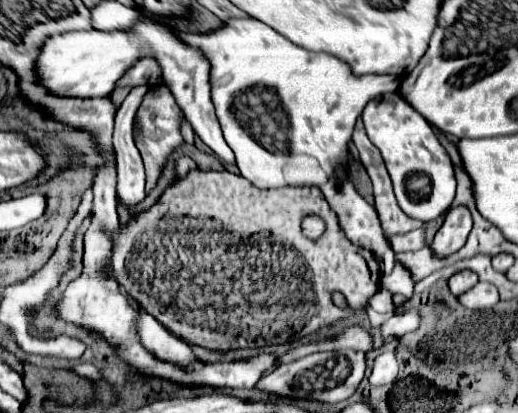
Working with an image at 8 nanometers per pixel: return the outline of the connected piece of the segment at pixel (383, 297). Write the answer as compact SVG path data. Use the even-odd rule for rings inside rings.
M381 289L377 291L377 295L371 299L371 307L377 311L377 313L393 313L393 301L391 301L391 293Z

